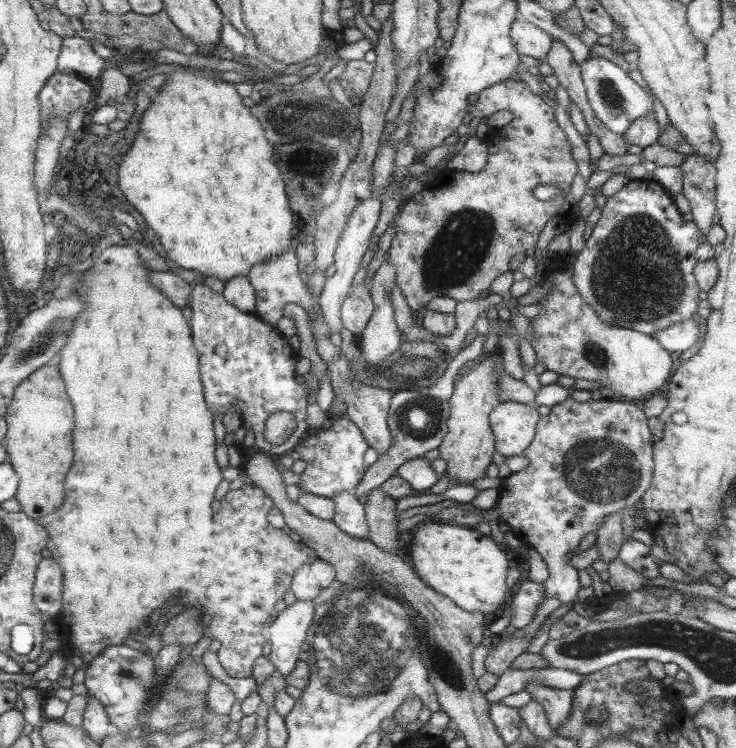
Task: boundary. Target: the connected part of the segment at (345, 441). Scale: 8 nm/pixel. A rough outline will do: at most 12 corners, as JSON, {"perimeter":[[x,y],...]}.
{"perimeter":[[348,419],[312,431],[293,450],[300,492],[353,495],[368,444]]}

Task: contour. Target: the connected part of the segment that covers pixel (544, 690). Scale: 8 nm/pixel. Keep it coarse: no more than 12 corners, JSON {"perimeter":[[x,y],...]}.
{"perimeter":[[525,684],[553,730],[571,713],[573,689]]}

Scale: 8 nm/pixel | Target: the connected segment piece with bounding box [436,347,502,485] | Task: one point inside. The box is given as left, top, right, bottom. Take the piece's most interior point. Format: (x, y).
(467, 446)

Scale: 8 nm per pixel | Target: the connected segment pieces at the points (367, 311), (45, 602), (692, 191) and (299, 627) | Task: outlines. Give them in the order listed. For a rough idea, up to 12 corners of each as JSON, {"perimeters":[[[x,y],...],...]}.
{"perimeters":[[[363,284],[340,306],[342,327],[360,336],[373,312]],[[50,558],[37,565],[33,604],[46,618],[62,610],[63,574]],[[693,153],[678,169],[688,214],[706,240],[716,211],[716,170]],[[295,601],[271,622],[267,658],[281,677],[295,667],[313,619]]]}

